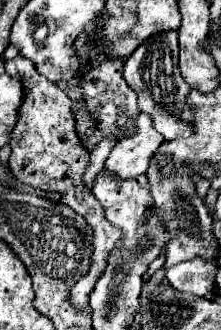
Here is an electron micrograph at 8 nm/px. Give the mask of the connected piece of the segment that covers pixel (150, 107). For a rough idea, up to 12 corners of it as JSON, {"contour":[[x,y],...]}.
{"contour":[[154,34],[124,66],[152,126],[176,140],[188,86],[178,34]]}

